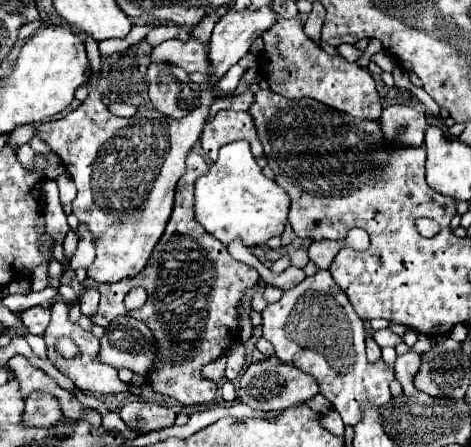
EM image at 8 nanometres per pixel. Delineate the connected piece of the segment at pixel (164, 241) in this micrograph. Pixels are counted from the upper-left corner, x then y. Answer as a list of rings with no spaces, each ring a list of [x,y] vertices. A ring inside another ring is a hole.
[[[187,154],[187,170],[177,182],[173,214],[141,274],[119,284],[99,284],[89,278],[83,282],[83,286],[97,288],[101,294],[99,310],[93,316],[93,322],[99,326],[113,322],[117,316],[133,316],[133,312],[125,308],[123,296],[135,286],[147,290],[149,298],[143,308],[135,310],[135,318],[143,320],[157,340],[157,362],[149,382],[157,392],[163,392],[184,405],[203,404],[215,399],[217,384],[203,380],[201,368],[219,358],[223,350],[237,340],[231,338],[239,332],[237,304],[243,290],[259,280],[255,268],[233,260],[225,246],[217,242],[215,236],[209,236],[209,232],[205,232],[205,228],[193,218],[193,184],[205,168],[207,162],[199,154]],[[203,250],[213,250],[207,260],[203,260]]]

